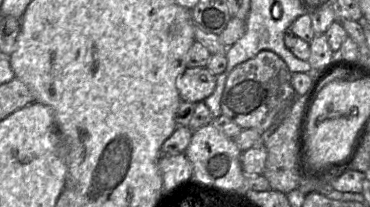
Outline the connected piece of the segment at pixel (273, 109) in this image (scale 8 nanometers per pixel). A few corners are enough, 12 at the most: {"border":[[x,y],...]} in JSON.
{"border":[[260,51],[230,72],[222,114],[268,131],[297,98],[280,56]]}

